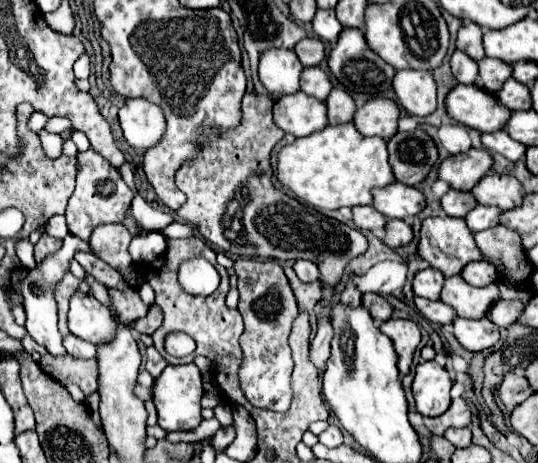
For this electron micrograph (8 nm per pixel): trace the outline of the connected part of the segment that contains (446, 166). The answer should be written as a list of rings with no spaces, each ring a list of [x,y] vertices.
[[[471,148],[467,152],[445,158],[439,164],[437,178],[447,182],[453,190],[467,192],[481,180],[483,174],[491,170],[491,164],[493,160],[485,150]]]

